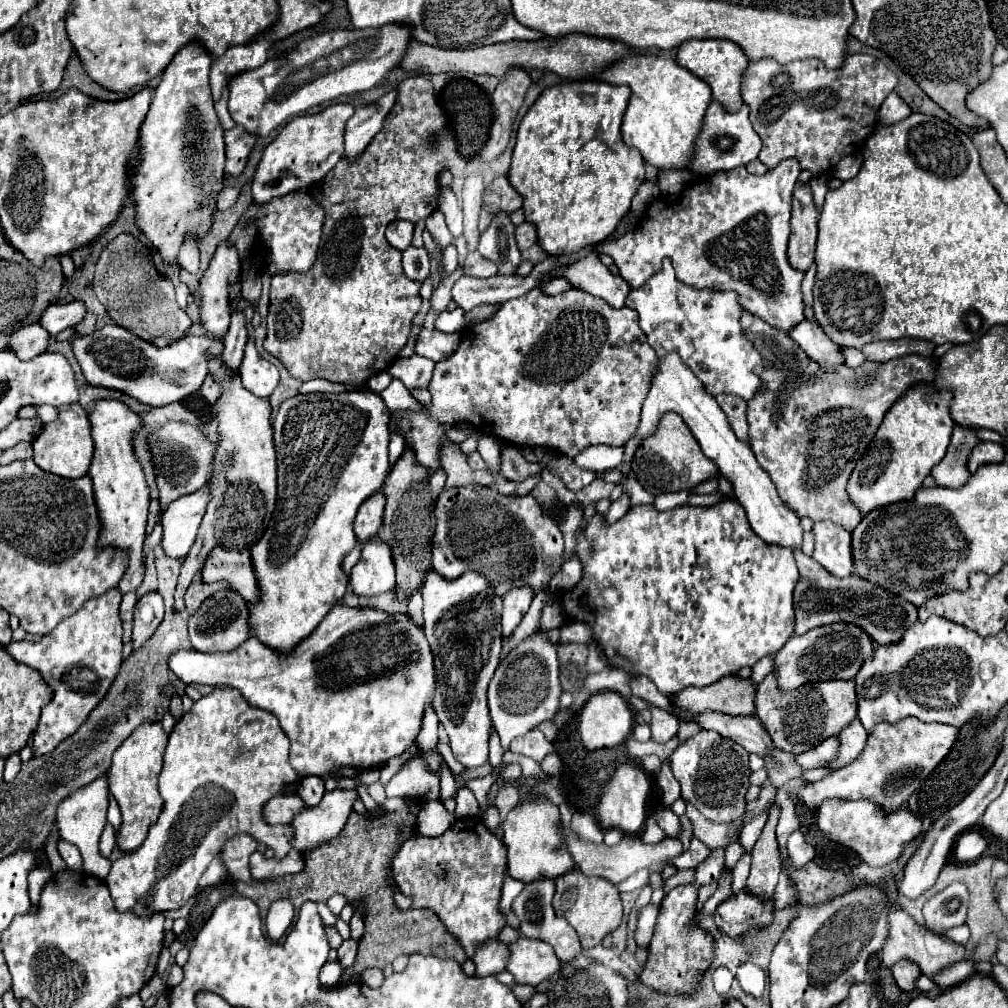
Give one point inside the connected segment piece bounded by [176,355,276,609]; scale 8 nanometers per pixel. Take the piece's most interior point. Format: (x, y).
(243, 483)

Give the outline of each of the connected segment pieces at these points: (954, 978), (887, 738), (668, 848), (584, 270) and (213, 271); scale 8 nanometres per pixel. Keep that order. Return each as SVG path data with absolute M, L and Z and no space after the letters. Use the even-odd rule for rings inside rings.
M960 961L958 965L954 965L952 969L948 969L946 973L942 973L938 977L934 977L932 981L936 981L944 989L950 989L954 985L960 985L960 983L968 981L970 977L974 977L974 973L976 973L976 969L974 969L972 961Z
M906 717L898 723L876 725L868 735L864 751L850 765L836 769L832 775L816 781L800 791L794 797L800 797L810 809L820 805L826 797L838 799L874 799L888 811L900 809L908 797L918 789L918 785L930 775L930 771L944 759L950 751L958 729L942 723L924 723L916 717Z
M560 803L560 819L562 819L562 825L564 825L564 833L566 833L566 841L568 841L568 849L570 849L570 855L574 857L574 863L576 867L584 873L584 875L596 875L596 877L604 877L608 879L610 883L620 883L624 881L626 877L630 877L632 873L640 871L640 869L646 869L650 873L658 871L662 873L664 867L668 867L672 863L674 857L680 857L684 853L682 849L682 841L680 839L672 839L672 837L666 837L664 841L660 843L644 843L638 835L626 835L618 845L614 847L608 847L608 845L594 845L594 843L586 843L586 841L580 841L576 837L576 833L570 829L570 817L572 817L574 809L568 805L568 803Z
M590 253L586 261L578 261L578 265L570 265L562 277L570 279L572 285L580 287L586 293L594 293L594 297L604 299L612 307L624 307L624 301L630 293L628 281L622 277L616 277L608 271L606 265L600 263L598 257L592 257L596 253Z
M224 239L218 243L216 253L210 259L208 269L204 271L200 283L198 283L198 299L200 299L200 325L206 331L208 339L214 341L224 341L228 327L230 327L230 289L234 283L240 281L240 255L234 243L230 243L230 239Z

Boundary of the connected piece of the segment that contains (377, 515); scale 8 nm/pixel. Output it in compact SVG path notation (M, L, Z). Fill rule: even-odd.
M382 491L374 493L374 497L368 497L360 505L356 521L354 521L354 531L360 541L366 541L378 533L378 529L382 527L384 507L386 507L386 497Z

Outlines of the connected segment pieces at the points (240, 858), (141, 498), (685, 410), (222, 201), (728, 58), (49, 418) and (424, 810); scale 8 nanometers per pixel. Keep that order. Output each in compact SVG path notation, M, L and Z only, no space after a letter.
M241 833L229 839L222 847L222 859L234 877L234 881L252 883L254 877L248 871L248 859L256 851L258 843L248 834Z
M96 399L92 411L88 411L88 417L92 423L92 441L94 441L94 457L88 475L94 483L94 497L96 497L100 521L104 525L98 545L130 549L128 571L118 583L120 593L128 593L134 591L144 577L144 567L140 557L142 557L142 543L146 537L144 529L148 517L150 487L146 483L142 465L134 455L134 437L144 429L144 423L142 417L134 413L126 403L112 399Z
M676 353L660 359L658 373L652 381L650 393L642 407L640 423L632 437L638 437L638 441L644 441L646 437L650 437L650 433L656 431L662 415L670 413L670 411L678 413L684 419L684 423L690 427L690 431L698 439L704 455L708 459L714 459L714 463L718 463L720 473L732 481L734 497L746 509L748 521L750 521L752 529L756 531L756 535L768 543L776 543L782 547L800 547L802 529L798 525L798 515L782 503L772 479L756 463L752 449L746 443L736 439L736 435L732 433L732 429L726 421L726 415L722 413L722 409L716 403L716 399L710 397L708 393L704 393L702 383L694 377L694 373L690 373L690 369L686 369L686 365L682 365L682 361L678 361Z
M226 187L226 189L222 189L222 193L216 199L216 213L230 209L236 203L238 195L240 195L240 187Z
M690 39L690 41L686 41L678 47L676 63L680 67L688 69L692 75L706 81L712 89L712 99L722 103L726 111L736 113L742 107L744 101L742 101L740 87L742 87L744 71L748 67L748 57L744 55L744 51L736 43L730 43L730 41L724 41L724 39L704 39L704 41Z
M50 405L34 406L37 412L37 418L41 419L43 423L55 421L58 416L56 407Z
M428 801L420 807L416 829L420 835L440 835L454 823L454 815L444 809L440 801Z

